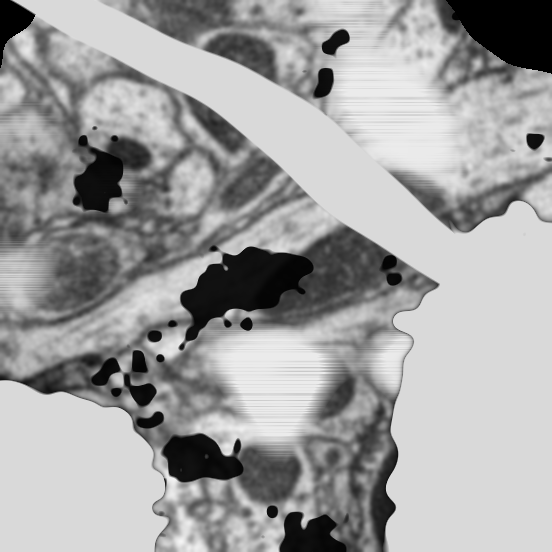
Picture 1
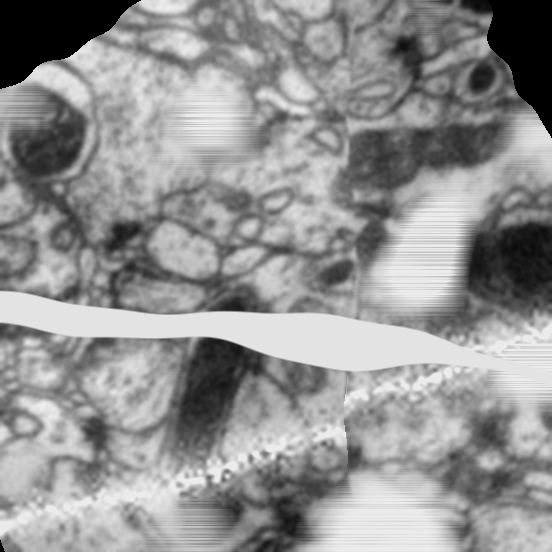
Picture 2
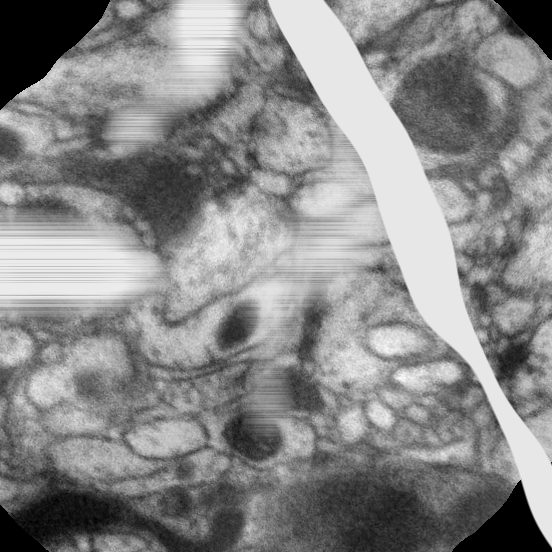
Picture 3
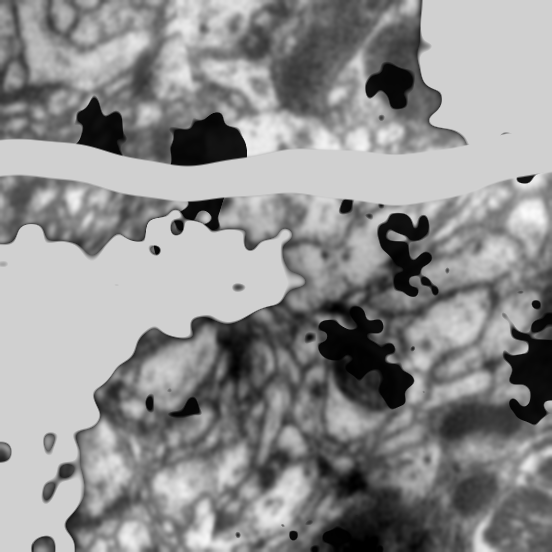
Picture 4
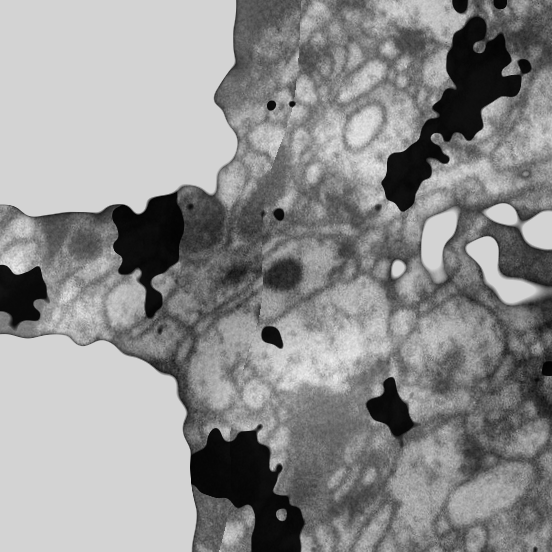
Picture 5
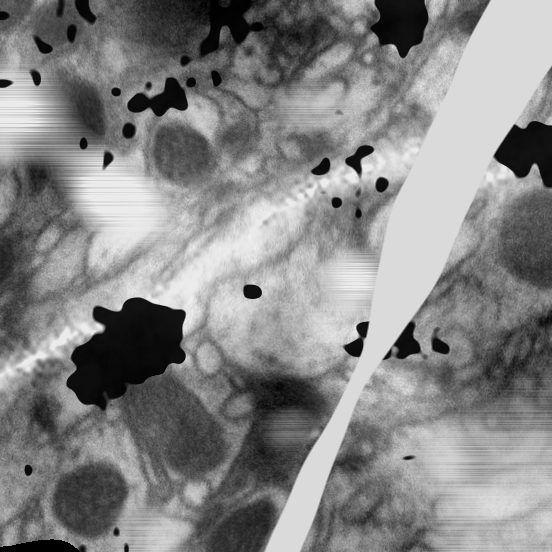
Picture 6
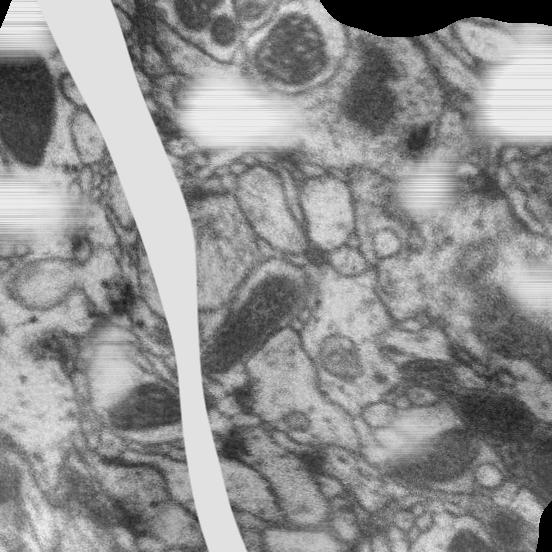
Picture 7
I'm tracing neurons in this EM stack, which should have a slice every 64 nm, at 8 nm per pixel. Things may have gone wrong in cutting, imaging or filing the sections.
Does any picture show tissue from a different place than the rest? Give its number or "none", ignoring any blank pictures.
1

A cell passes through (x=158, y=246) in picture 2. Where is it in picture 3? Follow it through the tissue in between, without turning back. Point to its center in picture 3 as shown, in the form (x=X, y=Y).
(x=318, y=200)

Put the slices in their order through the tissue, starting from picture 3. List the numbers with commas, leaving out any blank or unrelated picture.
3, 5, 6, 4, 7, 2

